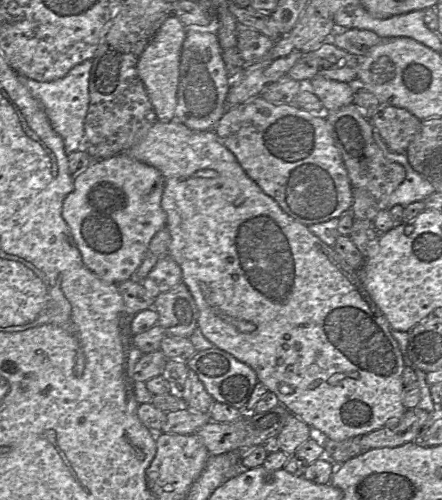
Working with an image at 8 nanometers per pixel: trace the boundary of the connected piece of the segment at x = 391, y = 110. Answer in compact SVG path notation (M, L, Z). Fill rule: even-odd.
M380 104L371 121L388 149L400 154L406 154L422 124L406 109L388 104Z

